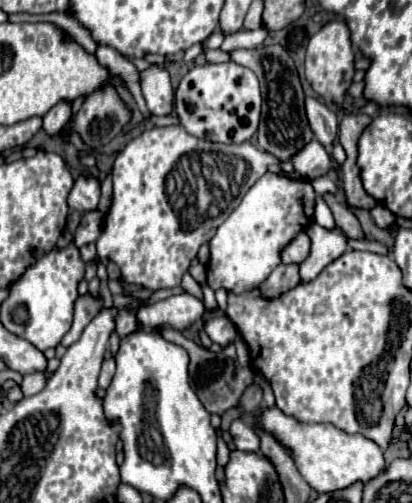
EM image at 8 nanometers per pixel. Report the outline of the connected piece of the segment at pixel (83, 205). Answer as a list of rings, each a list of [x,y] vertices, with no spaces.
[[[79,175],[67,197],[67,205],[75,211],[85,213],[97,209],[97,203],[99,203],[99,181],[93,177]]]

